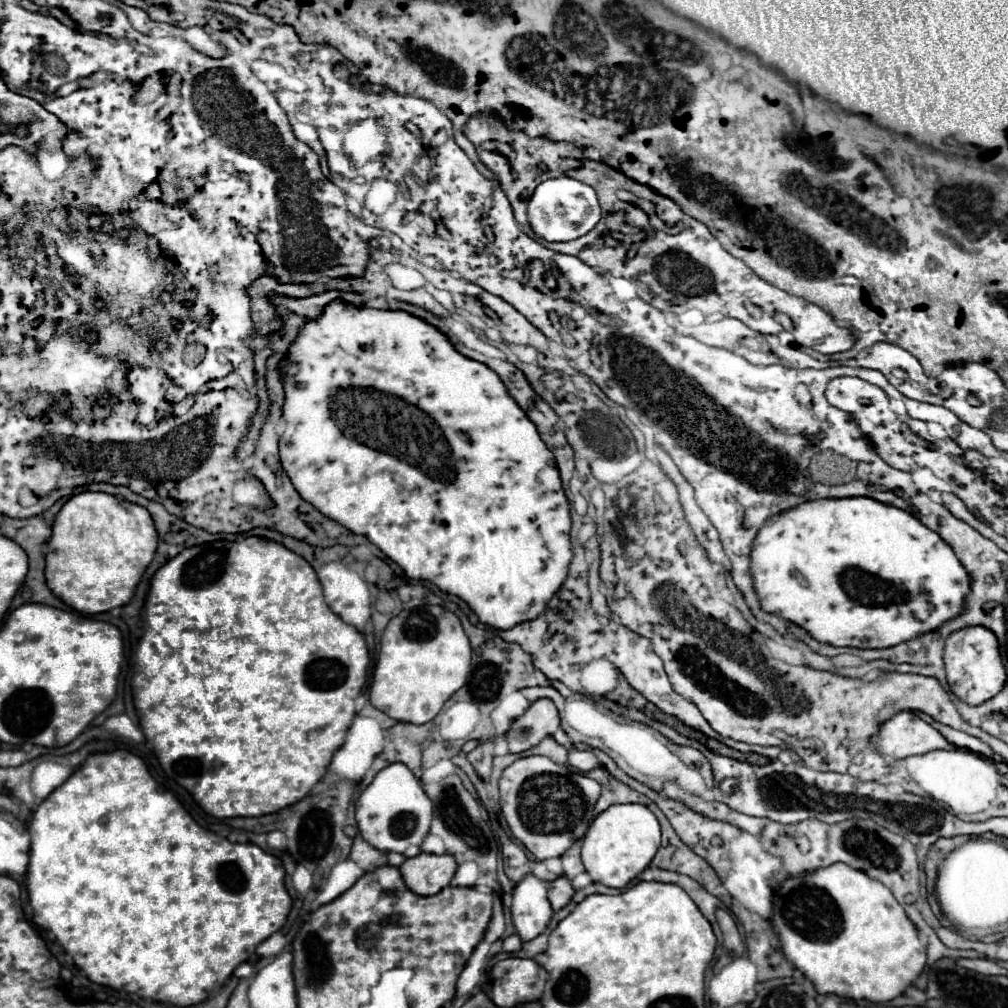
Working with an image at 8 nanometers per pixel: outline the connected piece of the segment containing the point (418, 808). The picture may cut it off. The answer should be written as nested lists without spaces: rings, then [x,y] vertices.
[[[391,763],[381,769],[373,783],[361,793],[355,805],[357,827],[363,839],[379,851],[403,853],[409,845],[421,845],[431,825],[431,799],[423,791],[421,781],[403,763]]]

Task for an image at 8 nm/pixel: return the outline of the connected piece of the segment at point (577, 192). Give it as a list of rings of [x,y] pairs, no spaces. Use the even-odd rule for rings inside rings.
[[[559,177],[559,179],[549,179],[543,181],[533,197],[529,199],[529,209],[527,217],[531,223],[531,229],[547,239],[547,241],[573,241],[583,235],[587,235],[601,219],[601,207],[597,201],[595,191],[571,177]]]

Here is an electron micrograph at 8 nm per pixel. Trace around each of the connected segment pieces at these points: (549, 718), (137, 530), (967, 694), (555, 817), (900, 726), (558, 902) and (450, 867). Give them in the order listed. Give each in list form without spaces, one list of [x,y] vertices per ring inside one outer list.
[[[551,699],[535,701],[509,729],[509,751],[521,753],[553,735],[559,727],[559,713]]]
[[[83,491],[73,495],[53,521],[45,555],[47,587],[65,605],[83,615],[127,605],[155,549],[157,531],[145,507],[107,493]]]
[[[963,627],[945,641],[945,671],[951,691],[967,705],[981,705],[995,697],[1007,683],[1007,669],[1001,659],[997,635],[987,627]]]
[[[531,755],[521,757],[513,765],[509,765],[501,779],[499,779],[499,803],[503,809],[503,815],[509,823],[509,829],[515,839],[519,839],[539,861],[549,857],[561,857],[579,837],[585,835],[587,827],[591,825],[595,813],[595,801],[601,795],[601,785],[589,777],[585,777],[579,771],[569,769],[567,765],[557,765],[547,757]]]
[[[899,711],[879,727],[879,751],[895,759],[951,747],[937,729],[911,711]]]
[[[557,877],[551,887],[549,887],[549,901],[553,905],[555,911],[559,911],[561,907],[565,907],[571,897],[573,897],[573,887],[571,887],[571,881],[567,877]]]
[[[419,853],[417,857],[405,859],[399,867],[403,881],[417,895],[435,895],[449,885],[455,875],[457,863],[453,855],[431,855]]]

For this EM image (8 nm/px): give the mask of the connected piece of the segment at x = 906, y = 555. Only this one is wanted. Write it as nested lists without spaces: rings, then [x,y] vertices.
[[[843,497],[843,499],[809,499],[799,503],[799,507],[789,507],[773,517],[771,523],[765,523],[759,529],[759,535],[751,541],[751,577],[755,583],[755,595],[763,611],[779,615],[801,629],[805,629],[813,639],[821,643],[829,643],[833,647],[859,647],[859,649],[881,649],[893,647],[903,641],[913,639],[919,633],[935,631],[945,621],[957,617],[963,609],[965,595],[969,591],[969,575],[965,567],[955,557],[953,549],[931,529],[927,529],[917,517],[911,513],[897,509],[887,503],[879,503],[871,497]]]

